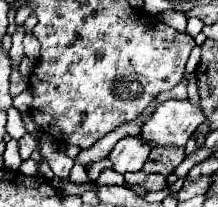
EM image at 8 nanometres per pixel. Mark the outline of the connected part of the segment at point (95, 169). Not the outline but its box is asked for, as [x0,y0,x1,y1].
[87,158,112,182]

